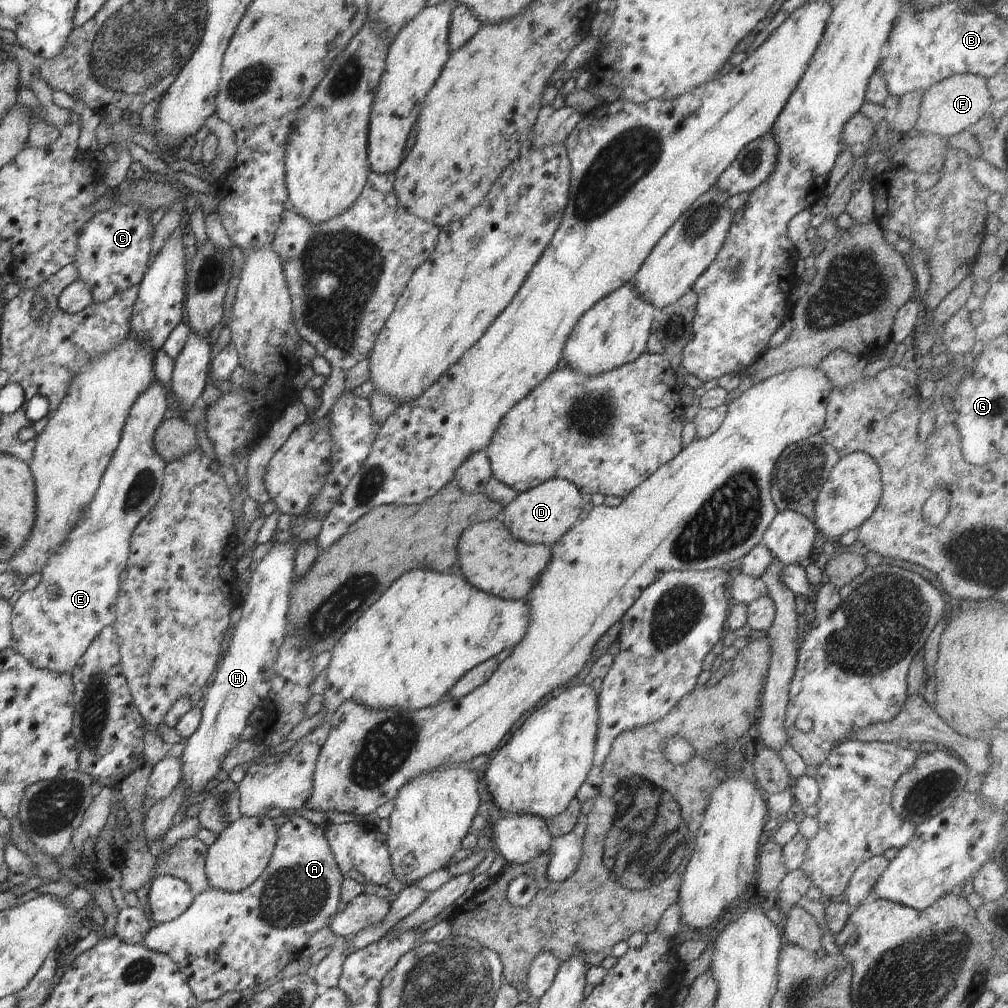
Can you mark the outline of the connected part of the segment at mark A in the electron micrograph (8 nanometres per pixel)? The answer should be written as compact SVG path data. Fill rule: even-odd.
M300 815L290 817L277 829L277 841L268 866L248 888L237 893L208 887L197 894L188 910L167 923L157 924L141 942L141 949L169 956L180 968L183 979L198 1002L220 998L225 992L254 988L270 978L280 977L283 968L295 958L302 958L306 942L320 928L329 926L341 900L342 873L325 837L325 829Z

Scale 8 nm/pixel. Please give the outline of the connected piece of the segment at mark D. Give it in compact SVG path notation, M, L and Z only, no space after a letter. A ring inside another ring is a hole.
M550 479L528 489L502 510L499 519L514 538L529 545L554 546L578 521L582 512L582 497L579 488L566 479Z

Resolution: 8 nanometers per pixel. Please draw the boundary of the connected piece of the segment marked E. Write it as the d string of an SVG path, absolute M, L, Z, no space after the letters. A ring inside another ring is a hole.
M158 380L152 381L150 386L136 397L121 430L118 446L100 479L95 497L83 512L78 524L70 531L65 543L47 560L40 572L41 582L34 589L23 592L12 607L12 640L9 648L19 652L36 668L58 674L71 674L100 631L104 627L113 626L121 583L120 572L126 568L133 530L156 506L161 495L163 468L167 462L156 452L153 436L158 425L164 420L162 417L169 406L165 386Z

